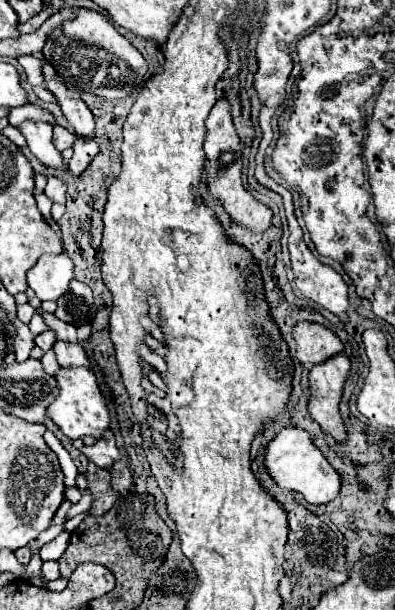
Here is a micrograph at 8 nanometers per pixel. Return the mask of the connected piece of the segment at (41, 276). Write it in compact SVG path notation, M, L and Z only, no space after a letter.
M43 254L39 262L27 272L27 282L39 300L57 300L69 290L75 264L69 254Z

